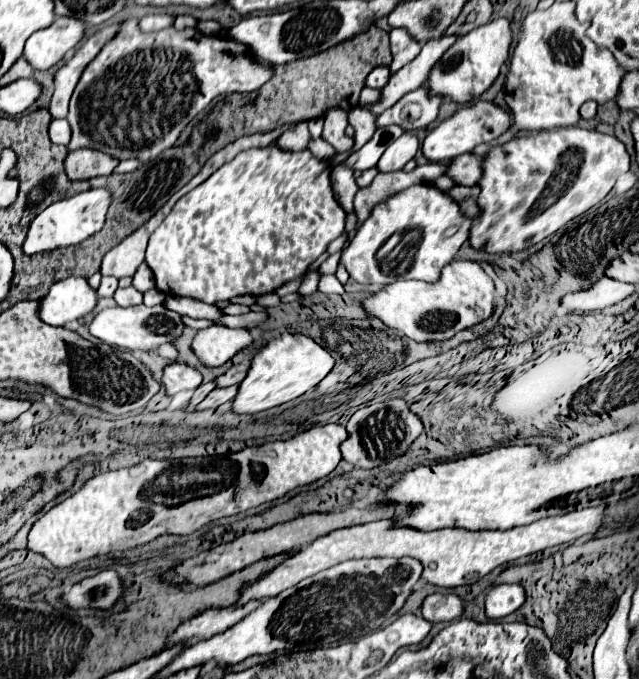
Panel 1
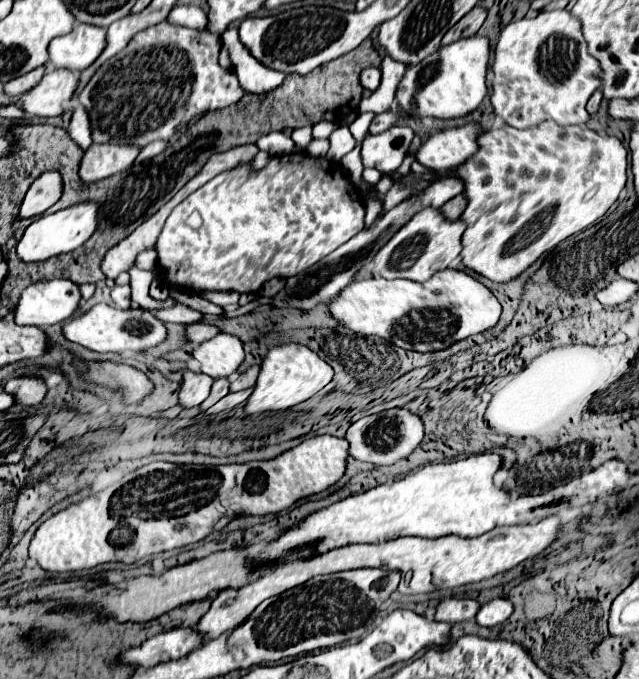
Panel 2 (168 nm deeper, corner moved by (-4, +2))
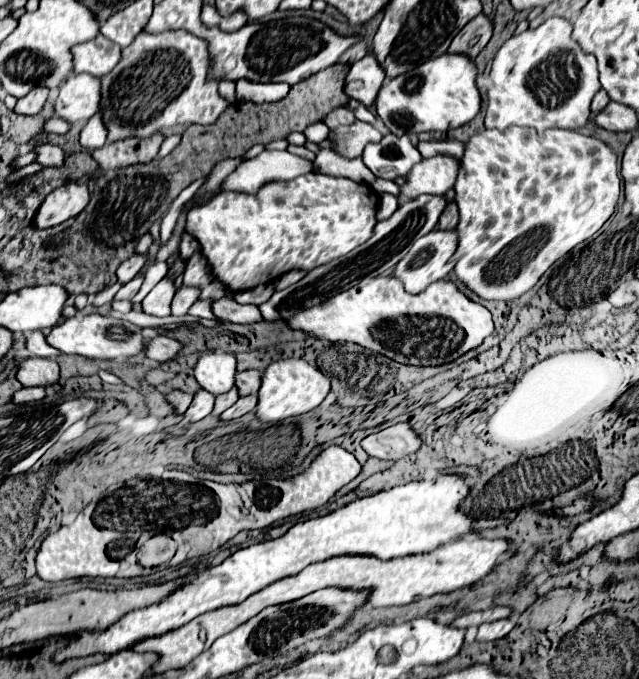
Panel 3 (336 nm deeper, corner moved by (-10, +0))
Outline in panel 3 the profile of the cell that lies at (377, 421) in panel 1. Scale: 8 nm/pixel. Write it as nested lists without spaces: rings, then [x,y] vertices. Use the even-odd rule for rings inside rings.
[[[396,423],[368,435],[362,441],[362,447],[370,457],[398,461],[410,453],[416,453],[420,443],[422,441],[410,423]]]

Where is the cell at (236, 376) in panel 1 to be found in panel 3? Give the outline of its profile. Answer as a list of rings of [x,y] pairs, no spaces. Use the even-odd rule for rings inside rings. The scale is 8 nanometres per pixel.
[[[242,371],[236,375],[236,387],[238,387],[238,395],[246,397],[246,395],[254,395],[260,389],[260,371]]]

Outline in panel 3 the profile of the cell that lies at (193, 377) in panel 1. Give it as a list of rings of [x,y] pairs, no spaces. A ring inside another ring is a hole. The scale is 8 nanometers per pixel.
[[[200,389],[200,391],[194,395],[194,401],[190,403],[188,411],[184,413],[184,419],[186,419],[188,423],[196,423],[196,421],[208,417],[208,415],[212,413],[212,407],[214,407],[214,395],[206,395],[206,391]]]

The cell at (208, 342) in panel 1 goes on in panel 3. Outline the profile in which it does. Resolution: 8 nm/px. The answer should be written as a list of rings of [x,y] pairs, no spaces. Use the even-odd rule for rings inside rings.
[[[204,353],[194,367],[194,377],[198,385],[212,395],[228,393],[234,387],[234,375],[236,359],[230,353]]]

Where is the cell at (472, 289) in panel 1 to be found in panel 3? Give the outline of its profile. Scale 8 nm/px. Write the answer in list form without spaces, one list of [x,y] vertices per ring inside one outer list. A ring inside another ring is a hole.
[[[392,275],[360,279],[358,285],[320,305],[296,311],[286,319],[286,325],[316,339],[356,343],[396,363],[418,367],[450,363],[476,349],[494,331],[490,311],[462,295],[452,281],[436,281],[422,293],[412,295]]]

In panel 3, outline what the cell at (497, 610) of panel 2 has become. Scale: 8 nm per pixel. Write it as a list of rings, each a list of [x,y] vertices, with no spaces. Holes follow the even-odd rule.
[[[506,619],[506,621],[498,621],[498,623],[484,623],[484,625],[478,627],[476,641],[496,641],[496,639],[502,639],[514,627],[516,627],[514,619]]]

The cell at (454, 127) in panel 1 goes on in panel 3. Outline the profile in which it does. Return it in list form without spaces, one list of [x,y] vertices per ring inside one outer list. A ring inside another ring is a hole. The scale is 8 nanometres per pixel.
[[[430,157],[422,159],[406,177],[406,183],[400,185],[398,201],[406,203],[418,195],[444,195],[452,189],[458,173],[458,159],[454,157]]]

